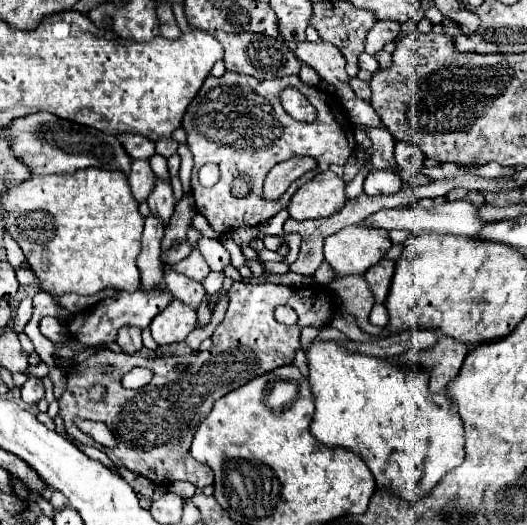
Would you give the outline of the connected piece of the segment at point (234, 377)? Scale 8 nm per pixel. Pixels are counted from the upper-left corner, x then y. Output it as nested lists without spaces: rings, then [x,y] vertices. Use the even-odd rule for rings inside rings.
[[[235,281],[231,291],[229,291],[229,307],[227,307],[225,319],[213,331],[213,337],[211,337],[213,345],[207,351],[197,351],[197,353],[191,353],[187,357],[173,355],[173,357],[149,357],[149,359],[143,359],[139,355],[99,351],[99,353],[91,355],[89,359],[85,359],[83,363],[77,363],[67,373],[67,389],[59,399],[59,415],[65,421],[65,429],[79,443],[101,449],[117,467],[125,467],[125,469],[129,469],[129,471],[133,471],[133,473],[137,473],[141,477],[147,477],[155,485],[169,485],[173,481],[189,481],[195,487],[203,489],[203,487],[213,483],[213,471],[211,471],[211,467],[195,461],[191,457],[191,453],[189,453],[189,447],[191,447],[191,441],[193,441],[193,435],[195,435],[195,429],[199,427],[199,423],[209,415],[213,403],[219,397],[227,395],[235,387],[241,387],[243,383],[247,383],[247,381],[251,381],[251,379],[255,379],[255,377],[259,377],[263,373],[269,373],[269,371],[273,371],[273,369],[277,369],[281,365],[289,365],[293,361],[293,357],[295,357],[295,351],[301,347],[301,343],[299,343],[301,327],[303,325],[323,327],[323,325],[331,323],[333,317],[335,317],[333,303],[335,303],[335,295],[327,285],[307,285],[307,289],[303,289],[303,287],[285,287],[285,285],[275,285],[275,283],[251,285],[251,283]],[[279,305],[289,305],[289,307],[295,309],[295,313],[299,317],[297,325],[287,327],[287,325],[281,325],[279,321],[275,321],[273,311]],[[183,361],[191,363],[191,367],[183,369],[181,367]],[[135,367],[151,369],[153,379],[143,389],[129,391],[129,389],[125,389],[121,385],[121,377],[125,373],[129,373],[131,369],[135,369]],[[95,383],[101,383],[101,385],[107,387],[107,395],[105,395],[105,399],[101,403],[91,403],[89,397],[87,397],[87,387],[91,387]],[[73,415],[79,415],[83,419],[103,421],[113,431],[115,439],[119,441],[117,447],[107,449],[107,447],[95,443],[89,435],[85,435],[79,427],[75,427]]]

